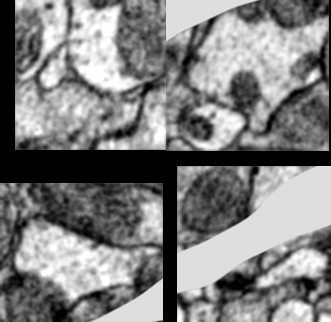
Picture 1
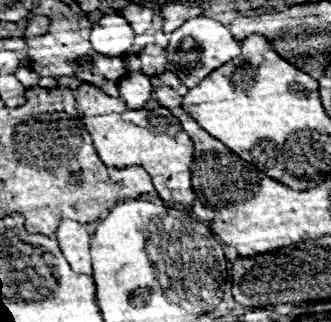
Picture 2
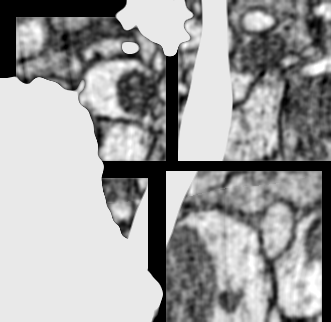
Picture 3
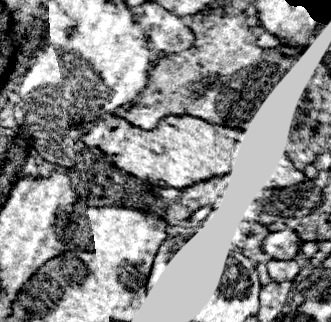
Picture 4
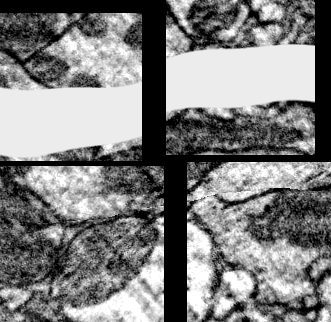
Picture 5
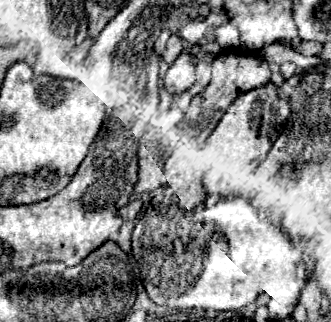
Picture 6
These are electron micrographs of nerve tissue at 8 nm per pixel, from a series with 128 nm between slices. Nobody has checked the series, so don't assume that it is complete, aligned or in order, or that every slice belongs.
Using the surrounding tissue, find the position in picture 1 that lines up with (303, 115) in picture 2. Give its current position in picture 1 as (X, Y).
(301, 40)

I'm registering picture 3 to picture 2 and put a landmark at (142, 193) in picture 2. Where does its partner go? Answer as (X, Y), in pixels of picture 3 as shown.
(187, 207)

